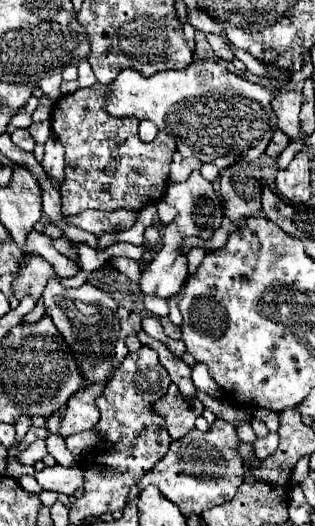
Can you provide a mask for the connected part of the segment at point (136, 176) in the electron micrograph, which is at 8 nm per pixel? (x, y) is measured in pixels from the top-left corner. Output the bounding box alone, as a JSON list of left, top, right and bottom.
[51,84,175,214]

